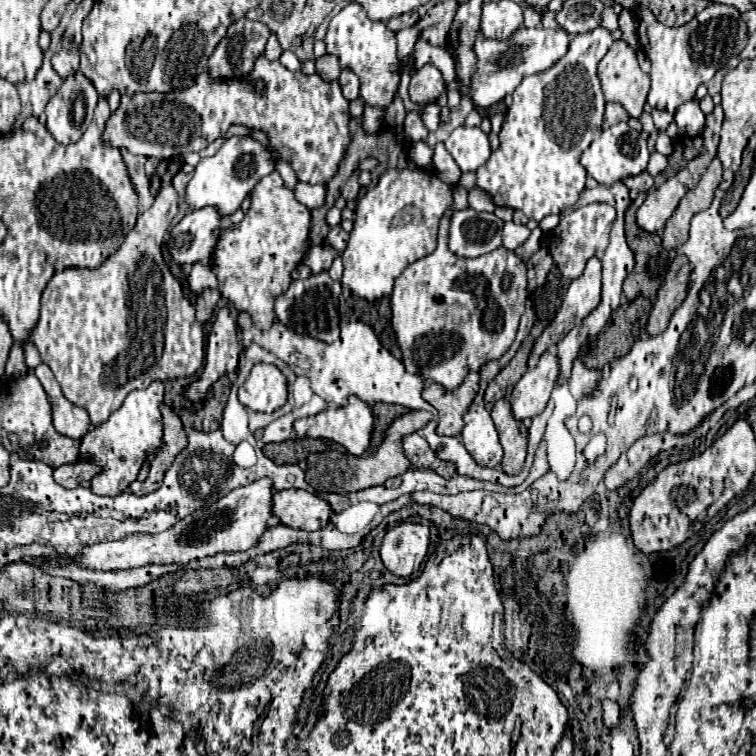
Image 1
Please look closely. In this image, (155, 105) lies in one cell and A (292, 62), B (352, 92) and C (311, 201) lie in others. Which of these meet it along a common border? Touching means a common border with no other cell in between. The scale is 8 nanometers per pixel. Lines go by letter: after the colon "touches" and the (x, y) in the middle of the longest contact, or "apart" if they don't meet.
A: touches (286, 67)
B: touches (342, 92)
C: touches (316, 184)

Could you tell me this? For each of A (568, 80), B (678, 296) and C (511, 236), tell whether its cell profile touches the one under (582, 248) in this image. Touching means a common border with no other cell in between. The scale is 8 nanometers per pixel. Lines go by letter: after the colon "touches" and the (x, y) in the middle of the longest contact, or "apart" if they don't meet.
A: touches (568, 210)
B: apart
C: apart

